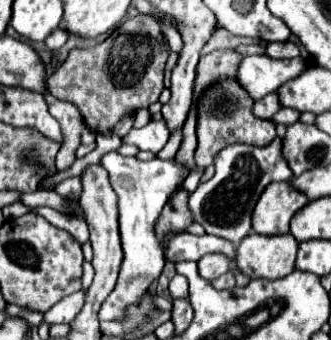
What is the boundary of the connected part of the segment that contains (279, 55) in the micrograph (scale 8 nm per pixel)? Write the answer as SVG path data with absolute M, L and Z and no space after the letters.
M273 42L273 44L267 44L265 54L275 60L291 60L299 56L299 48L293 42Z

